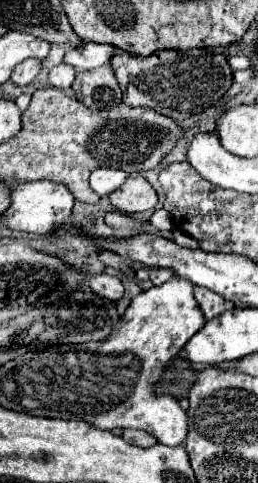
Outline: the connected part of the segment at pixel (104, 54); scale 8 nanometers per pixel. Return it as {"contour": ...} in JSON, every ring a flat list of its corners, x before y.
{"contour":[[87,42,87,44,79,46,79,48,69,50,63,56,63,62,69,64,71,68,75,68,77,72,81,72,81,70,91,70,91,68,99,68,99,66,107,64,113,54,115,54,113,46]]}

